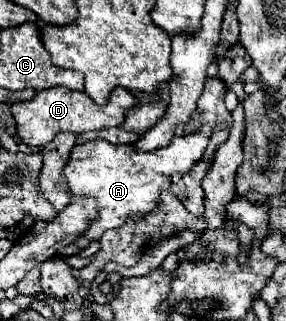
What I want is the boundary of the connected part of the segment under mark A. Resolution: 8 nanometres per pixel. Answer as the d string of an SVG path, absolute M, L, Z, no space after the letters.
M202 127L188 137L174 137L168 147L150 153L132 151L130 145L112 145L102 139L76 145L64 167L68 189L72 193L72 199L92 197L98 209L98 217L90 221L90 227L82 233L82 237L96 241L104 231L120 227L126 217L136 217L140 213L152 211L152 207L158 203L160 191L170 187L170 175L188 173L190 167L198 159L202 159L208 145L208 135L208 127Z

